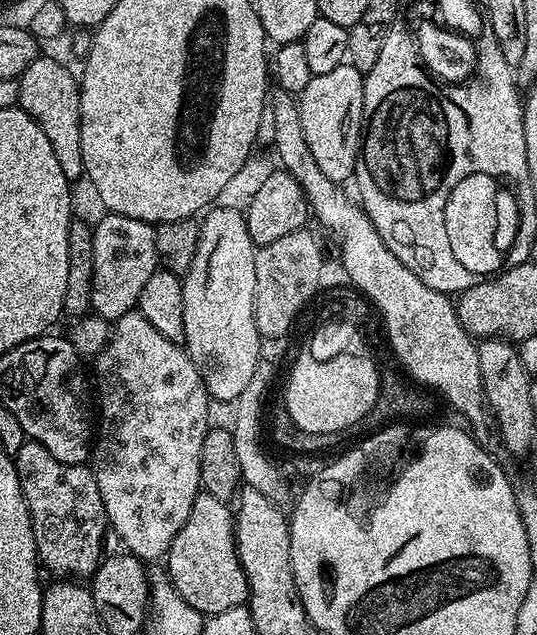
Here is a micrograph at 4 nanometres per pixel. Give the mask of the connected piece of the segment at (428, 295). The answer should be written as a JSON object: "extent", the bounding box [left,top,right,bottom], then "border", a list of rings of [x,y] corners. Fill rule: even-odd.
{"extent":[271,91,503,455],"border":[[[280,91],[274,94],[271,97],[275,123],[272,152],[277,152],[280,168],[303,187],[315,221],[317,217],[318,223],[341,244],[341,265],[353,284],[350,286],[361,296],[368,297],[369,304],[379,314],[384,336],[385,333],[389,336],[389,345],[401,360],[406,369],[404,372],[418,386],[434,394],[442,393],[450,407],[465,416],[464,424],[481,448],[494,455],[500,454],[503,449],[501,436],[497,434],[491,410],[485,403],[483,379],[479,375],[478,342],[462,327],[450,294],[427,287],[415,271],[403,267],[403,263],[395,259],[360,204],[354,198],[352,201],[338,182],[327,179],[327,175],[319,171],[319,163],[315,163],[315,155],[311,155],[307,147],[307,135],[303,135],[303,119],[294,94]]]}

